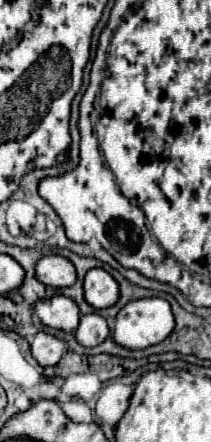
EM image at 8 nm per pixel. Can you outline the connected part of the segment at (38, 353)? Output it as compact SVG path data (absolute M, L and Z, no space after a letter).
M38 333L34 337L34 341L30 343L30 349L32 349L34 359L42 367L50 367L50 365L56 365L60 361L60 357L66 353L66 343L48 333Z

